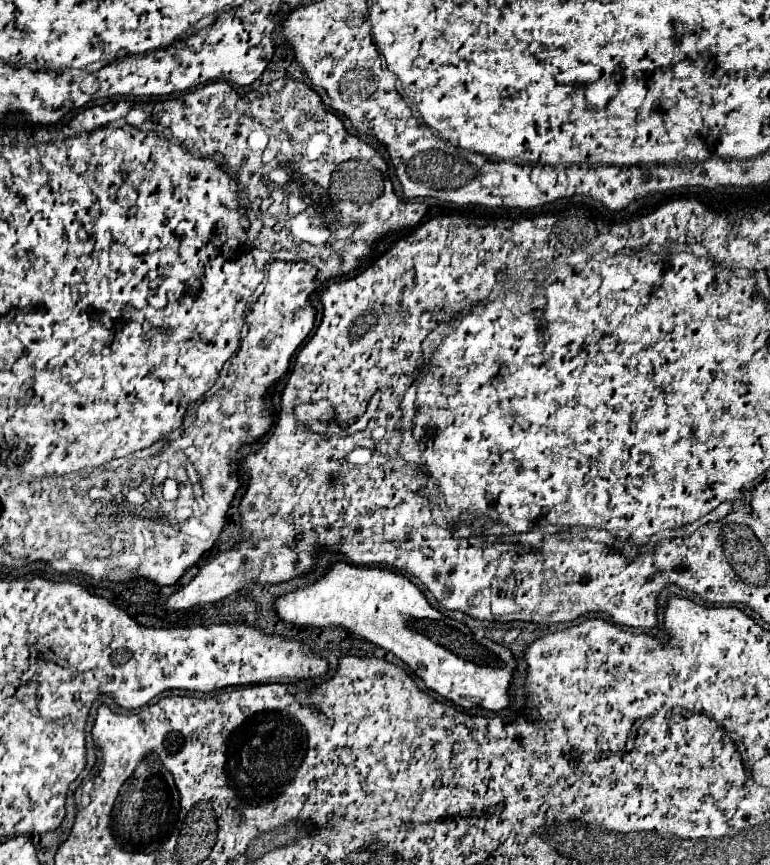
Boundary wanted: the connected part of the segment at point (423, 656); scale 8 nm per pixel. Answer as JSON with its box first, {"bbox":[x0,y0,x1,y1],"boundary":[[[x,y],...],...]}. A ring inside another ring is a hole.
{"bbox":[274,562,516,710],"boundary":[[[346,562],[330,564],[326,574],[312,584],[306,584],[294,592],[288,592],[274,600],[274,612],[278,620],[294,626],[312,626],[312,628],[334,628],[340,626],[350,634],[382,646],[384,650],[398,656],[406,666],[410,666],[426,684],[428,690],[440,694],[442,698],[462,706],[474,708],[482,706],[488,710],[502,710],[508,702],[508,684],[512,678],[512,670],[516,668],[516,660],[510,650],[492,642],[492,640],[476,640],[468,626],[456,622],[436,608],[428,604],[424,594],[402,574],[384,568],[368,568],[368,566],[352,566]]]}

